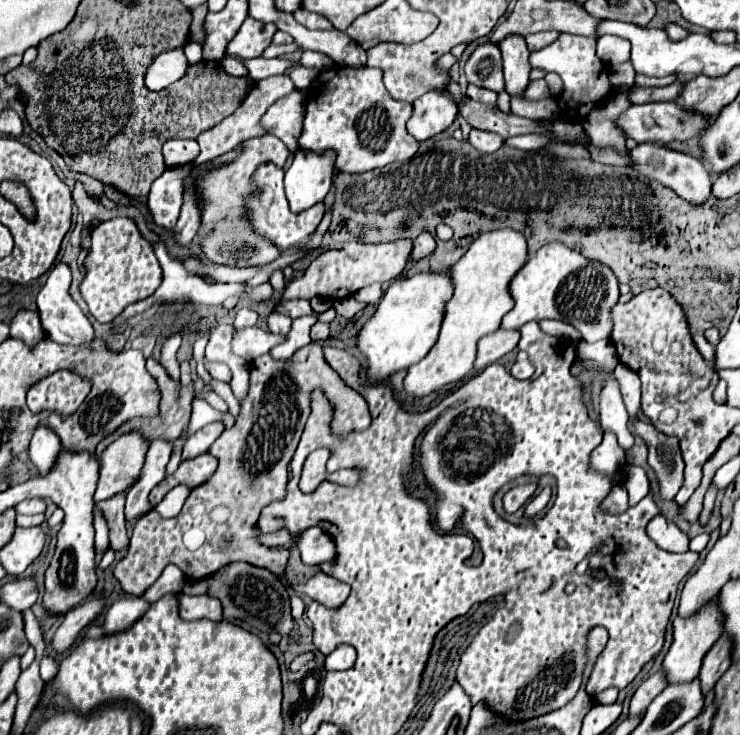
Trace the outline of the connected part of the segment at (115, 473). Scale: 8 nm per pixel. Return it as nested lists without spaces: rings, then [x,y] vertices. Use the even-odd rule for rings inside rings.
[[[133,431],[115,439],[101,453],[101,477],[95,491],[95,501],[105,501],[121,493],[121,477],[123,471],[137,469],[137,461],[145,461],[145,453],[149,449],[149,441]]]

